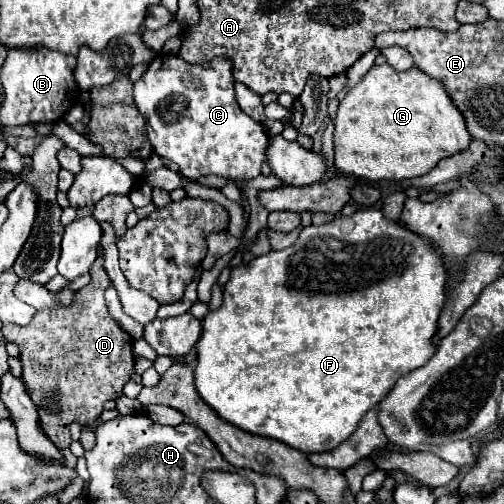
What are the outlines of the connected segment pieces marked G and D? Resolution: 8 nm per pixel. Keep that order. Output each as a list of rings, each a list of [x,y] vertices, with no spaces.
[[[388,63],[374,65],[340,101],[334,125],[336,169],[366,181],[420,177],[434,169],[440,159],[466,149],[472,139],[464,115],[450,99],[442,81],[418,67],[396,73]]]
[[[100,253],[90,269],[90,283],[74,293],[72,305],[56,305],[52,309],[40,309],[32,323],[26,327],[18,327],[14,323],[6,323],[2,333],[6,341],[14,341],[20,349],[26,349],[26,393],[34,401],[40,413],[40,427],[46,437],[62,451],[70,447],[70,423],[80,421],[82,425],[94,425],[100,413],[104,411],[104,403],[108,399],[118,399],[122,395],[124,385],[130,381],[134,373],[134,353],[132,353],[132,337],[114,321],[110,315],[104,291],[112,285],[106,269],[104,269],[104,253]]]

